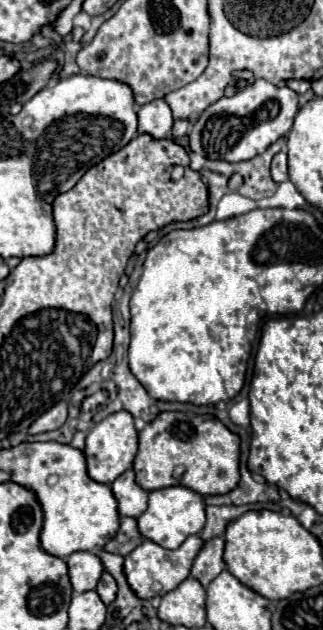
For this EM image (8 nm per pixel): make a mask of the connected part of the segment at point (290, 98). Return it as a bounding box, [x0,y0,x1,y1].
[190,79,298,161]

